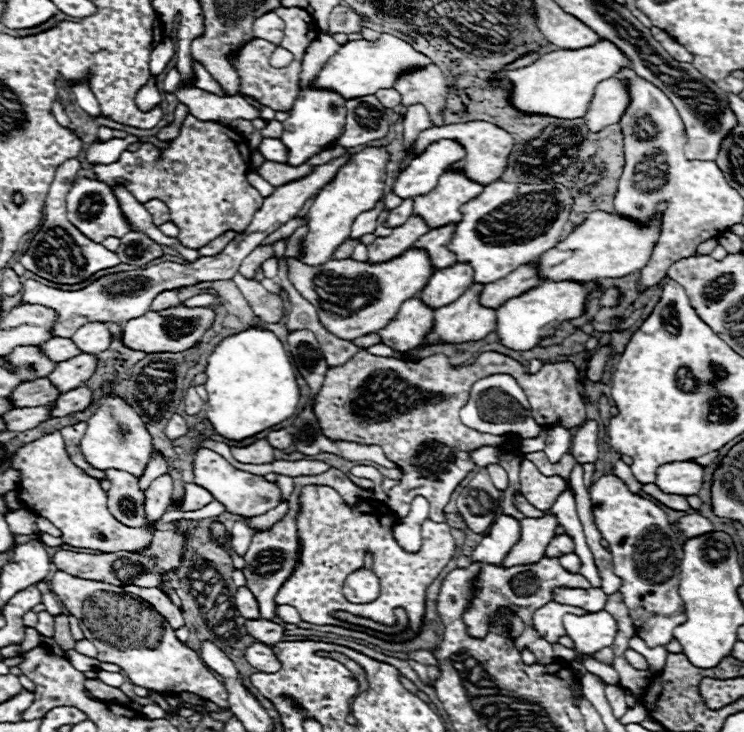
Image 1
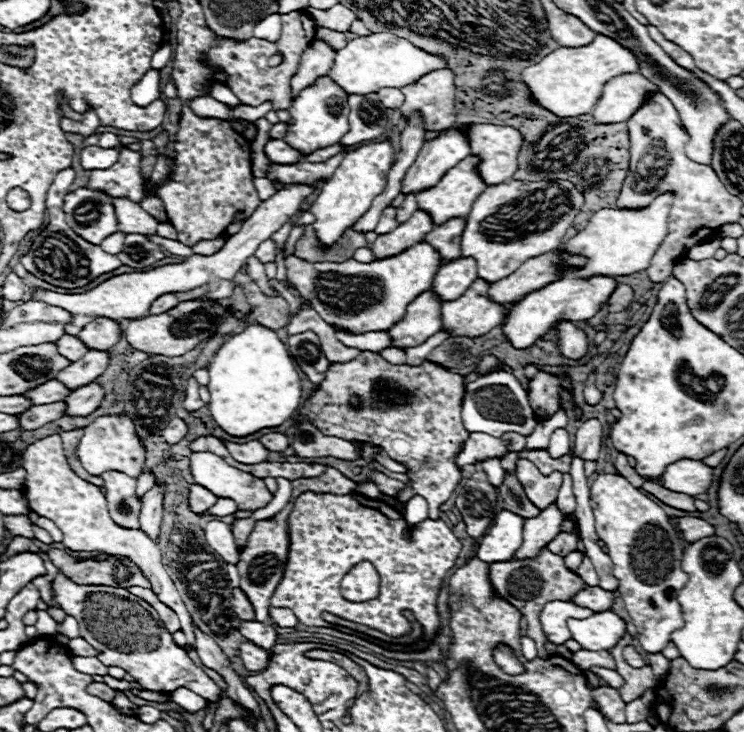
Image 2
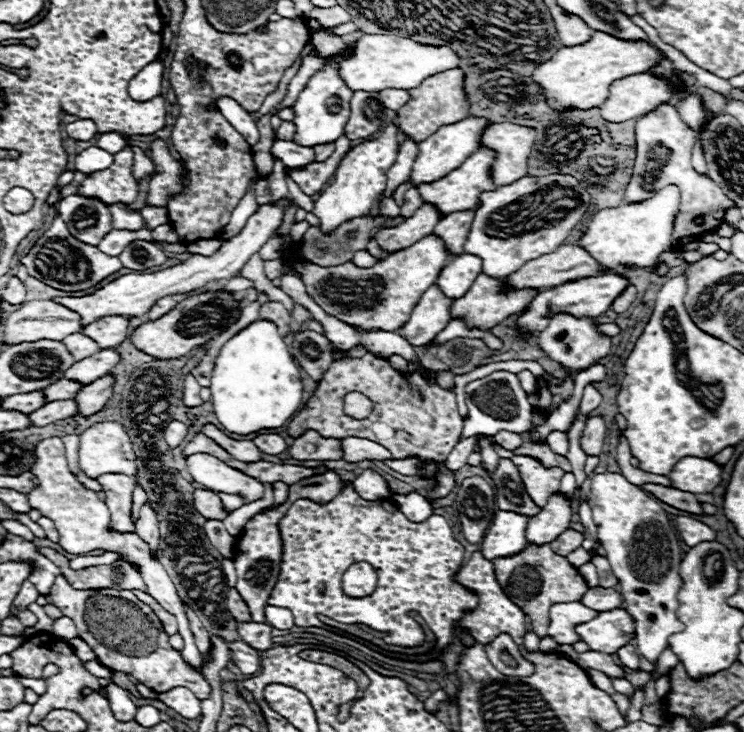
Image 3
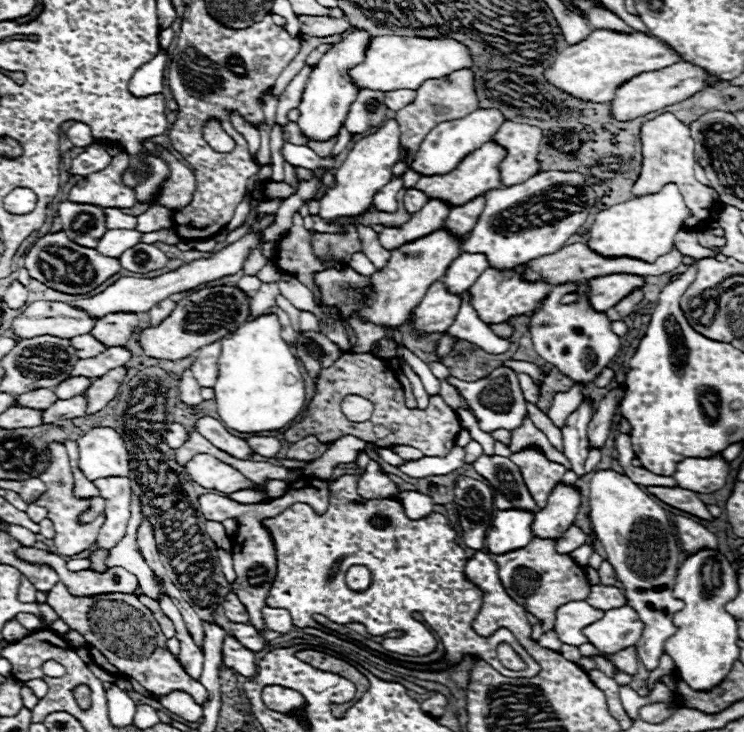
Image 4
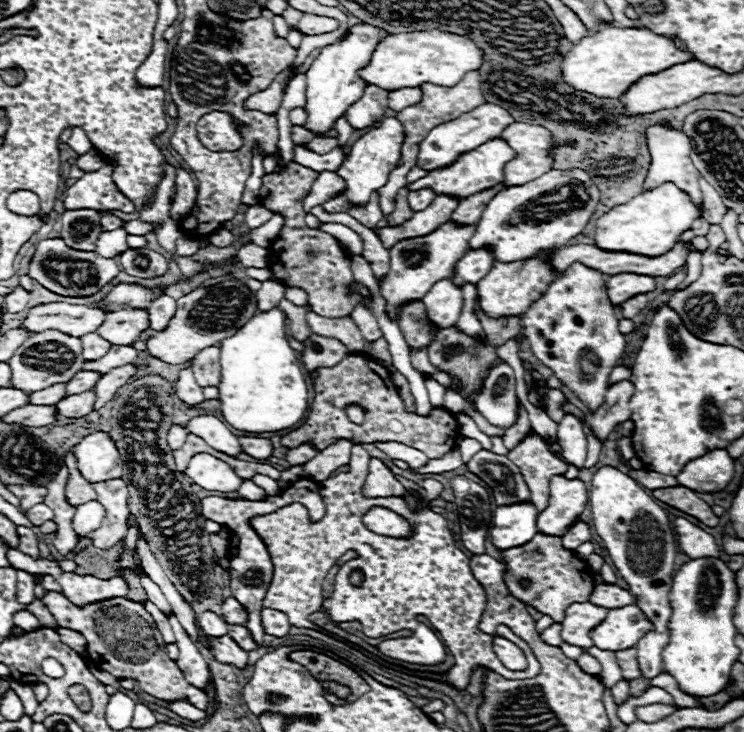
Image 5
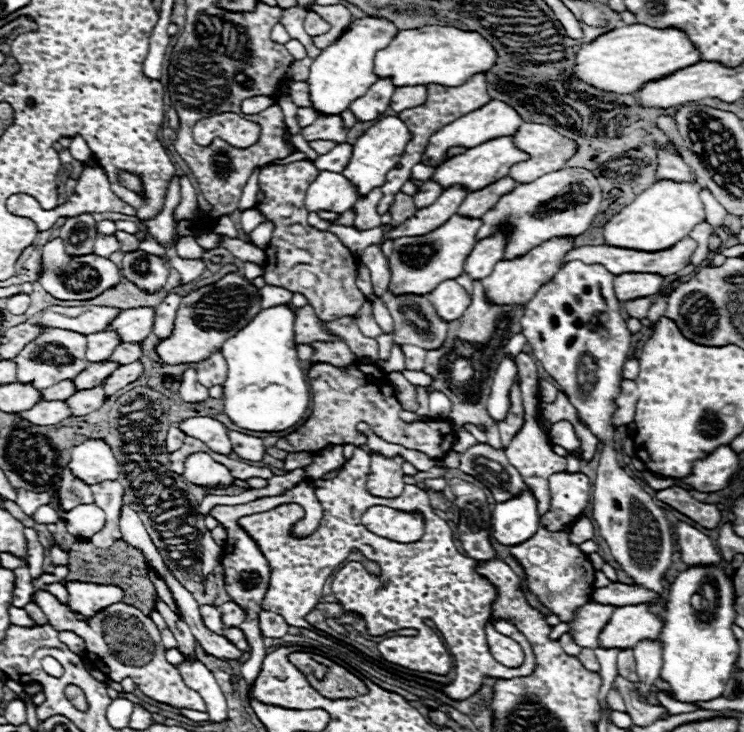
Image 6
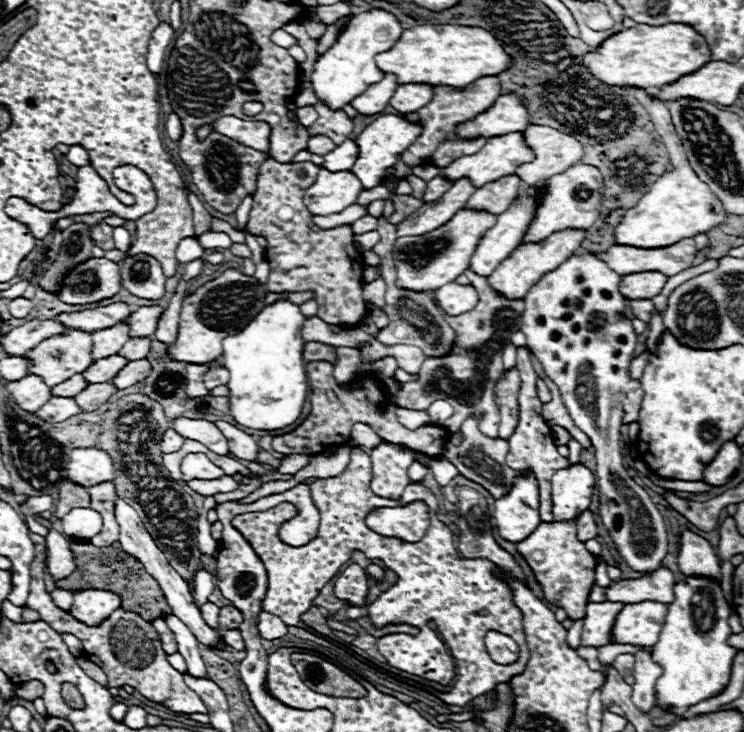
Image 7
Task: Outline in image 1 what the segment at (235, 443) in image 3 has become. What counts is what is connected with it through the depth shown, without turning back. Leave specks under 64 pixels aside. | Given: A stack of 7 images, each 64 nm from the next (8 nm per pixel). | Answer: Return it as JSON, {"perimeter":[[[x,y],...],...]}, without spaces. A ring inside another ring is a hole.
{"perimeter":[[[256,440],[250,446],[230,446],[232,456],[242,464],[266,464],[274,460],[274,448],[266,440]]]}

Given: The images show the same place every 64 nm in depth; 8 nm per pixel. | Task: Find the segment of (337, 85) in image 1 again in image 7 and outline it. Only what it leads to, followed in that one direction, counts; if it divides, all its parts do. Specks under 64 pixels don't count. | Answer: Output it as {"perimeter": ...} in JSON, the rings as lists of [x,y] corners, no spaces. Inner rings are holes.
{"perimeter":[[[424,24],[402,32],[392,50],[376,56],[378,68],[384,74],[396,74],[400,84],[446,84],[464,88],[482,76],[498,76],[508,70],[512,56],[504,52],[494,34],[478,26],[454,26],[454,24]]]}

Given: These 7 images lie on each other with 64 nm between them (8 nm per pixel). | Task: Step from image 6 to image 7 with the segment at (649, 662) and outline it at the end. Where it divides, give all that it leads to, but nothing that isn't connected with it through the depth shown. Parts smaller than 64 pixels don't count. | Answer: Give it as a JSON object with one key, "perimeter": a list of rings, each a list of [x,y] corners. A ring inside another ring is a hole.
{"perimeter":[[[650,650],[636,652],[634,666],[634,684],[632,684],[632,702],[642,710],[650,712],[654,708],[654,684],[662,674],[662,668],[652,662]]]}

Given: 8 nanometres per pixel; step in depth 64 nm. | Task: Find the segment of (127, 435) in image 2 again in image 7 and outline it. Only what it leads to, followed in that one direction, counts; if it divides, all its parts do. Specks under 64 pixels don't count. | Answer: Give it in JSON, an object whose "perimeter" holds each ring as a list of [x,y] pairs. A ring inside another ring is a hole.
{"perimeter":[[[80,448],[70,456],[66,478],[84,488],[94,486],[94,482],[110,482],[114,478],[114,464],[104,450]]]}

